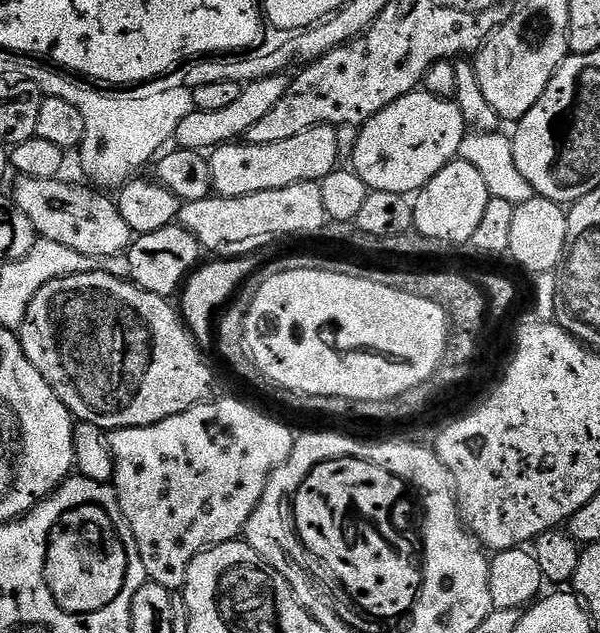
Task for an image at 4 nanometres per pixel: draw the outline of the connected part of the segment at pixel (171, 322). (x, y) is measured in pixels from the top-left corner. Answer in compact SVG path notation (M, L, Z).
M86 272L85 274L73 274L65 278L57 278L49 282L49 286L41 286L37 290L37 298L27 304L25 322L17 329L19 345L25 350L25 358L37 366L41 378L53 386L57 398L65 402L65 406L71 412L76 421L92 424L104 430L114 430L116 428L144 428L153 426L165 418L173 418L173 414L181 414L193 406L204 403L212 399L215 388L215 376L211 373L209 365L203 361L200 345L196 344L191 333L187 330L187 325L183 323L180 313L170 308L168 301L164 297L153 294L149 290L139 288L130 279L122 280L113 278L113 274L104 272Z

